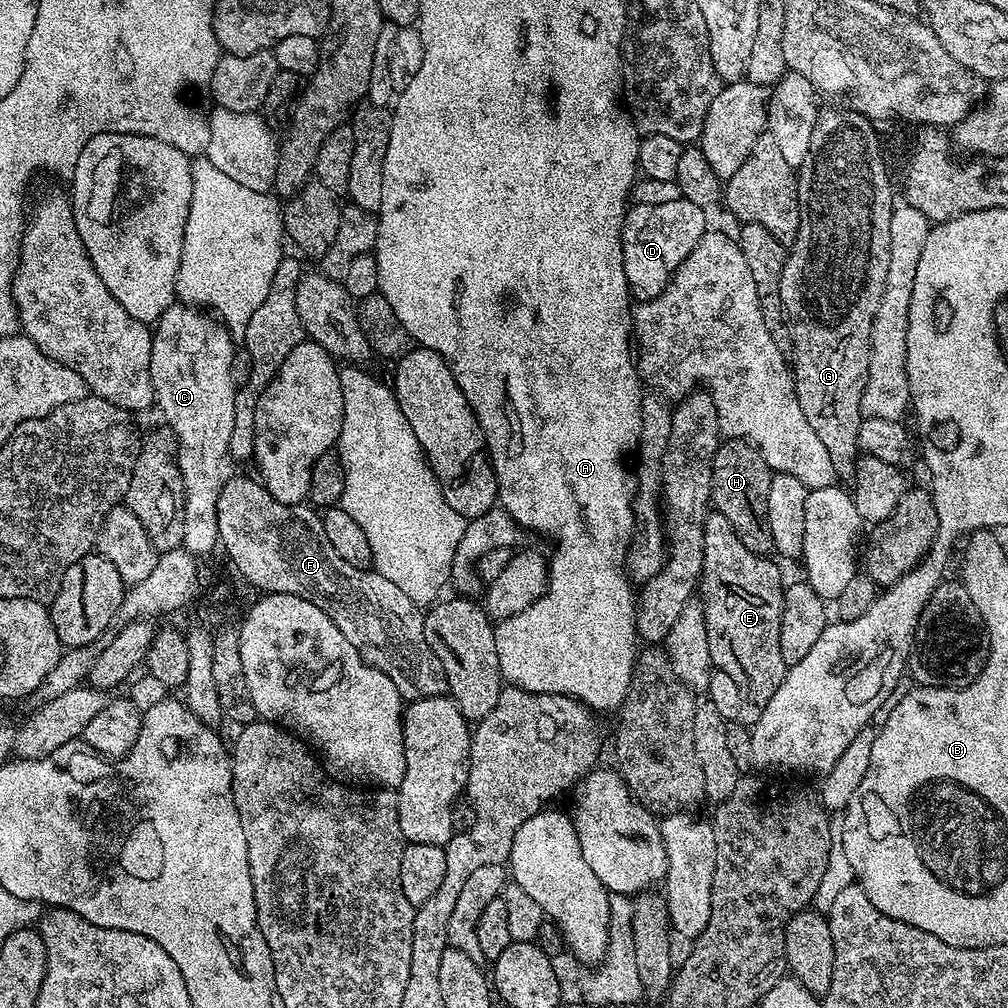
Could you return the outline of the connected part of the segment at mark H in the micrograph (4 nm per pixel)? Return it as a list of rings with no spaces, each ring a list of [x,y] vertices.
[[[725,439],[712,456],[711,507],[726,517],[734,526],[734,534],[742,538],[746,550],[761,554],[773,551],[770,538],[770,522],[766,518],[766,494],[770,494],[770,482],[774,473],[766,466],[766,458],[746,440]]]

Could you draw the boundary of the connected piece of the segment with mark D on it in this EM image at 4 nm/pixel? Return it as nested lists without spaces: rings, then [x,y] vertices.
[[[680,199],[661,205],[633,203],[625,211],[622,242],[622,262],[626,270],[628,290],[637,301],[653,300],[668,288],[672,273],[686,262],[690,250],[698,246],[702,234],[709,231],[706,210],[689,200]]]

